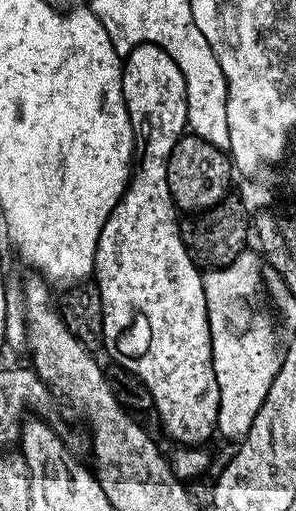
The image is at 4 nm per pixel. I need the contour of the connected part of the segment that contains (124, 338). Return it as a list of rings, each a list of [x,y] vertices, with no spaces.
[[[138,45],[132,53],[126,54],[125,64],[123,67],[123,94],[127,100],[127,110],[131,116],[131,124],[135,126],[135,148],[137,150],[137,160],[133,165],[131,182],[127,185],[127,191],[113,207],[105,227],[101,227],[101,235],[97,239],[97,251],[95,252],[95,272],[93,281],[99,286],[101,293],[101,303],[103,304],[104,325],[103,331],[103,349],[113,360],[119,364],[118,368],[124,373],[130,373],[136,377],[143,386],[151,393],[151,405],[155,413],[159,416],[159,421],[163,424],[163,429],[172,437],[173,440],[179,441],[183,447],[199,447],[205,442],[216,436],[217,426],[219,423],[219,380],[215,378],[215,368],[211,362],[211,332],[209,331],[209,319],[207,318],[207,308],[205,307],[205,291],[203,290],[203,273],[198,265],[191,259],[188,253],[183,237],[179,233],[181,224],[177,216],[177,210],[171,192],[169,191],[169,179],[167,178],[167,164],[169,155],[173,151],[175,144],[179,142],[180,137],[184,136],[185,130],[189,125],[187,116],[187,84],[181,75],[181,67],[177,67],[175,60],[161,47],[156,45]]]

